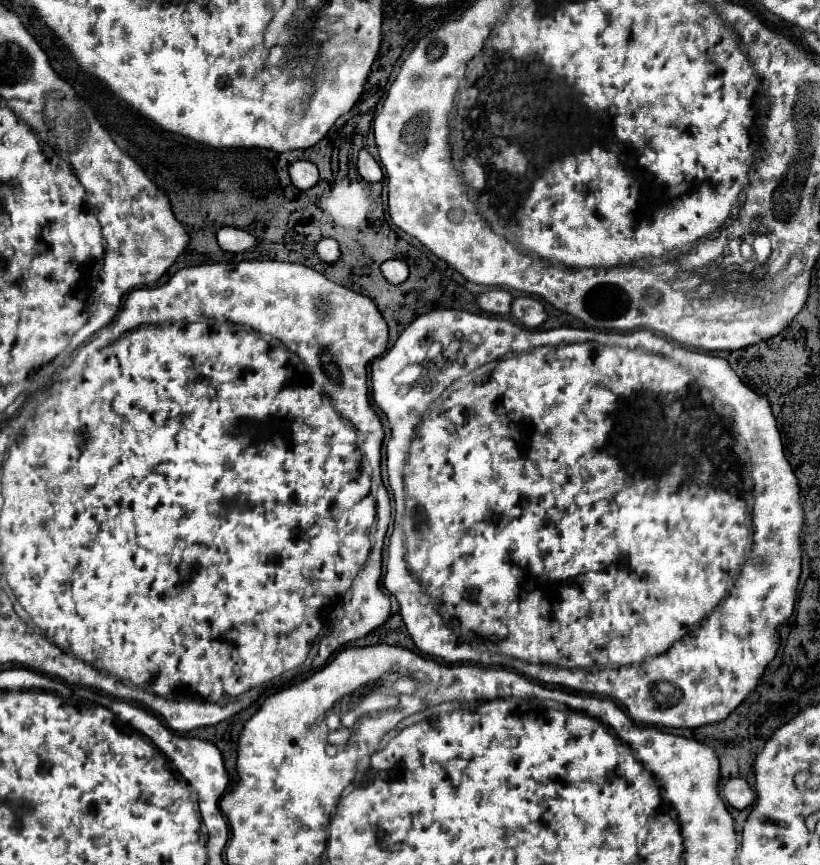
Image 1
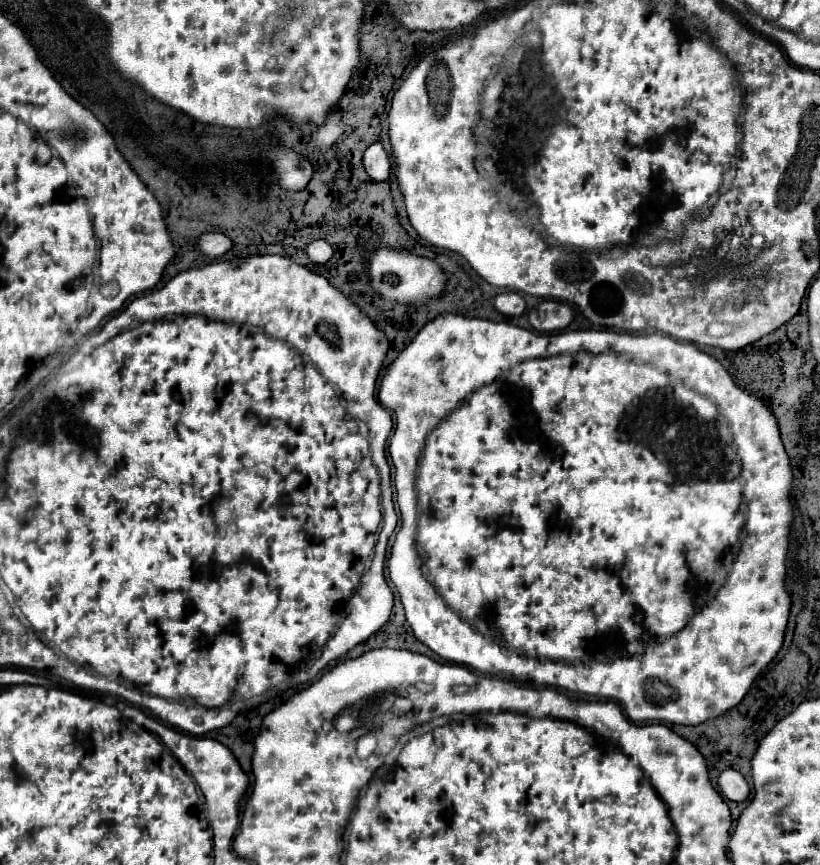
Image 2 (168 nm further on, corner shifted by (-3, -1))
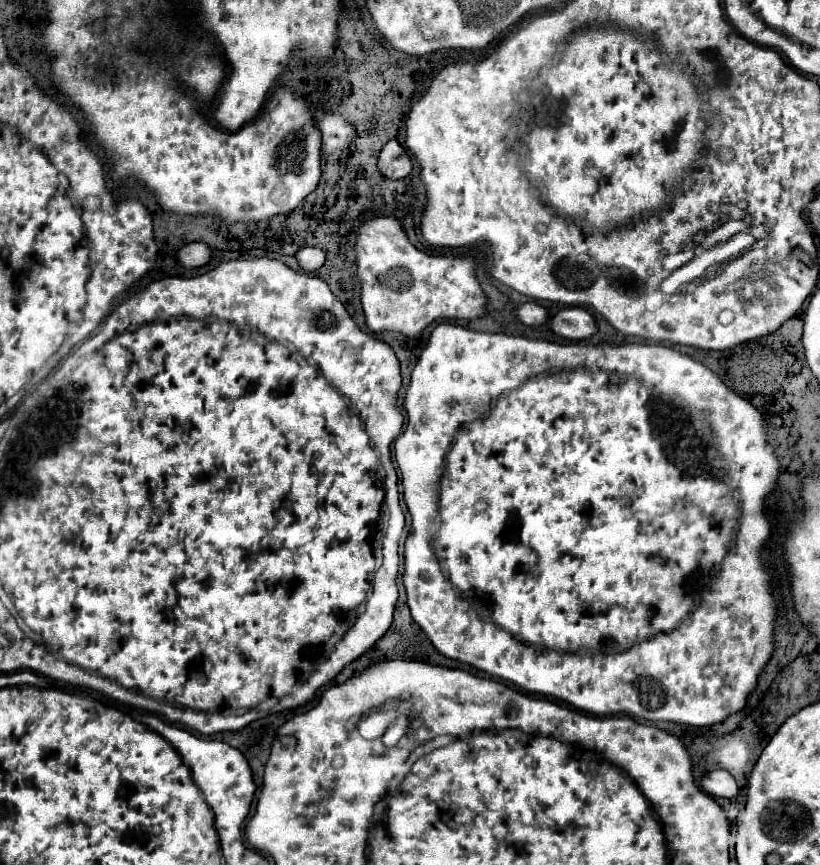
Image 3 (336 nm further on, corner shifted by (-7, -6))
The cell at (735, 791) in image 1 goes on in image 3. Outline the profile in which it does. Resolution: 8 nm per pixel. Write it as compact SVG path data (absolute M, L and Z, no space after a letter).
M724 769L710 771L708 775L702 777L700 785L708 795L716 795L716 797L736 797L738 795L738 785L734 777Z

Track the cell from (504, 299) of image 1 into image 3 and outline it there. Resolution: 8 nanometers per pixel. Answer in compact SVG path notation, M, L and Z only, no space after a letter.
M524 303L518 307L518 317L524 325L544 325L548 321L548 309L538 303Z

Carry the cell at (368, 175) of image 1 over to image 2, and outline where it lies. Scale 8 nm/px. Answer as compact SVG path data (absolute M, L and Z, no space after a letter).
M374 142L364 152L364 168L366 168L366 172L372 180L376 180L376 182L388 180L388 176L390 176L390 158L384 152L380 142Z

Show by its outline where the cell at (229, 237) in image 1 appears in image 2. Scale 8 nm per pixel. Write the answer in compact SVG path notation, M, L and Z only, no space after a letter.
M204 234L200 236L198 240L198 248L206 254L206 256L212 256L212 258L218 258L222 254L226 254L230 248L232 248L232 240L226 236L226 234Z

